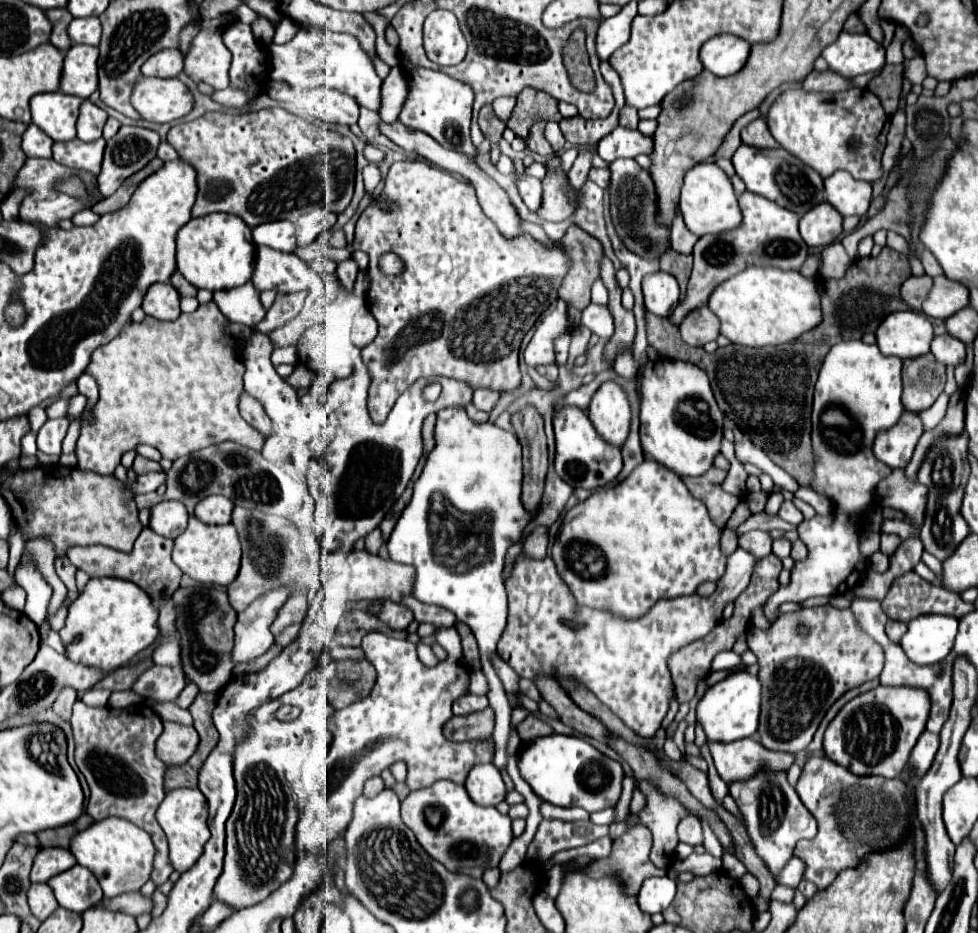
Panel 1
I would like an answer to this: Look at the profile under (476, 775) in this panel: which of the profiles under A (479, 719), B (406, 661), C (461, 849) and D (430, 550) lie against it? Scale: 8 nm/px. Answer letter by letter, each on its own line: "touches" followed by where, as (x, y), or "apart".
A: apart
B: touches (472, 767)
C: touches (473, 800)
D: touches (495, 765)

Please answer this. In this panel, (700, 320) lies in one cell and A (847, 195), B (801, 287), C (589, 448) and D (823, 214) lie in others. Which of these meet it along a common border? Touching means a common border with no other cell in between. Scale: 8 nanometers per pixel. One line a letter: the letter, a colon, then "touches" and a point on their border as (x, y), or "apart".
A: apart
B: touches (715, 315)
C: apart
D: apart

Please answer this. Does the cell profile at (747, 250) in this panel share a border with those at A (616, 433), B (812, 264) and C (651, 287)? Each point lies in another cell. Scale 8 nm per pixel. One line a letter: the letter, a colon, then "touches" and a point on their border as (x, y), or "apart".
A: apart
B: touches (804, 260)
C: touches (675, 307)

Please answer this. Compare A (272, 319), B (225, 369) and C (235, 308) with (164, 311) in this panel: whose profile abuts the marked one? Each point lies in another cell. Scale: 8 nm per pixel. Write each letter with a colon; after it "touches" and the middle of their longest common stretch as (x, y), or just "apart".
A: apart
B: touches (164, 320)
C: apart

